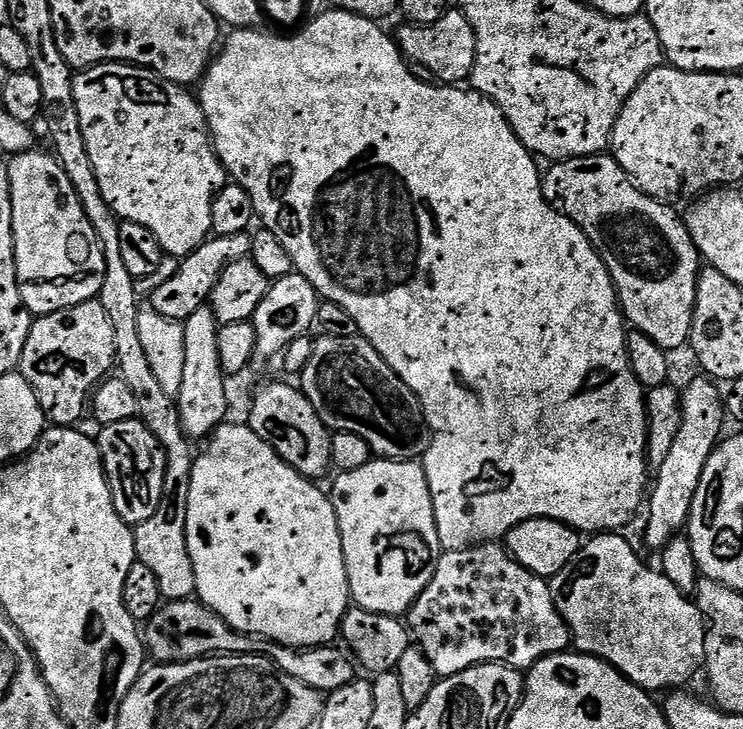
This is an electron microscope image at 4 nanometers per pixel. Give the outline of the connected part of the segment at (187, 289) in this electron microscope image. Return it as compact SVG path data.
M248 232L229 236L213 235L202 246L198 246L198 250L180 260L180 269L172 278L167 279L162 286L151 289L151 311L162 314L162 318L183 322L190 318L190 314L194 314L194 310L205 307L211 301L214 286L218 278L222 278L226 266L230 266L230 262L249 259L251 254L252 237Z

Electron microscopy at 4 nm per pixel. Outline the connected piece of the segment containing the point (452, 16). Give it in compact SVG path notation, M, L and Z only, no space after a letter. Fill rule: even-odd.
M449 10L433 24L405 23L403 27L394 32L394 39L400 45L405 60L424 66L444 86L460 86L471 77L476 57L476 39L463 11Z

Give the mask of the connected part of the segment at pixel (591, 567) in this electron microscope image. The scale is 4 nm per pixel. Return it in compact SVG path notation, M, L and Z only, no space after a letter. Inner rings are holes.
M619 533L596 534L591 537L589 542L581 543L578 554L574 554L574 558L570 558L570 562L566 562L566 566L562 566L562 570L558 570L558 574L554 574L550 578L548 589L554 598L554 606L558 610L558 614L562 614L562 618L566 622L569 632L572 633L572 639L575 647L579 651L589 655L598 656L601 660L607 661L612 667L623 673L628 680L634 682L639 688L647 692L655 692L654 690L676 690L685 687L699 670L705 665L705 634L707 632L707 621L701 614L701 610L697 607L695 601L692 601L684 592L678 590L676 586L668 578L664 576L659 569L650 568L638 556L633 546Z

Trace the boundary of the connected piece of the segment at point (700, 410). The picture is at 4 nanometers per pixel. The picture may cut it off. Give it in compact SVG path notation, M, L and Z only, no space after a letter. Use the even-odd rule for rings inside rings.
M699 379L683 385L680 394L682 424L678 426L678 438L674 438L674 446L670 449L670 454L666 454L666 462L662 462L662 466L655 473L654 487L646 500L648 525L644 528L644 540L650 547L656 548L655 550L663 550L666 542L670 542L670 538L677 536L687 525L698 482L702 482L702 470L710 454L720 443L720 431L723 430L724 424L726 425L721 389L711 379Z

